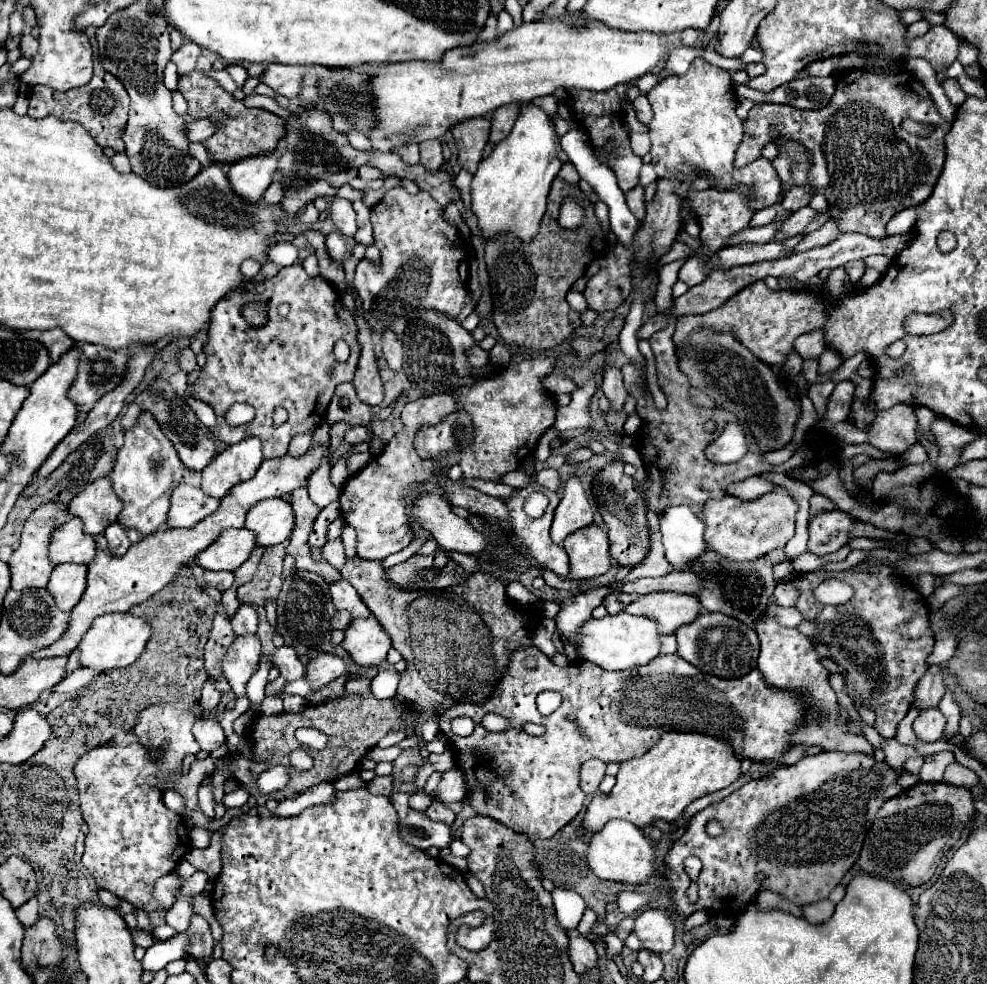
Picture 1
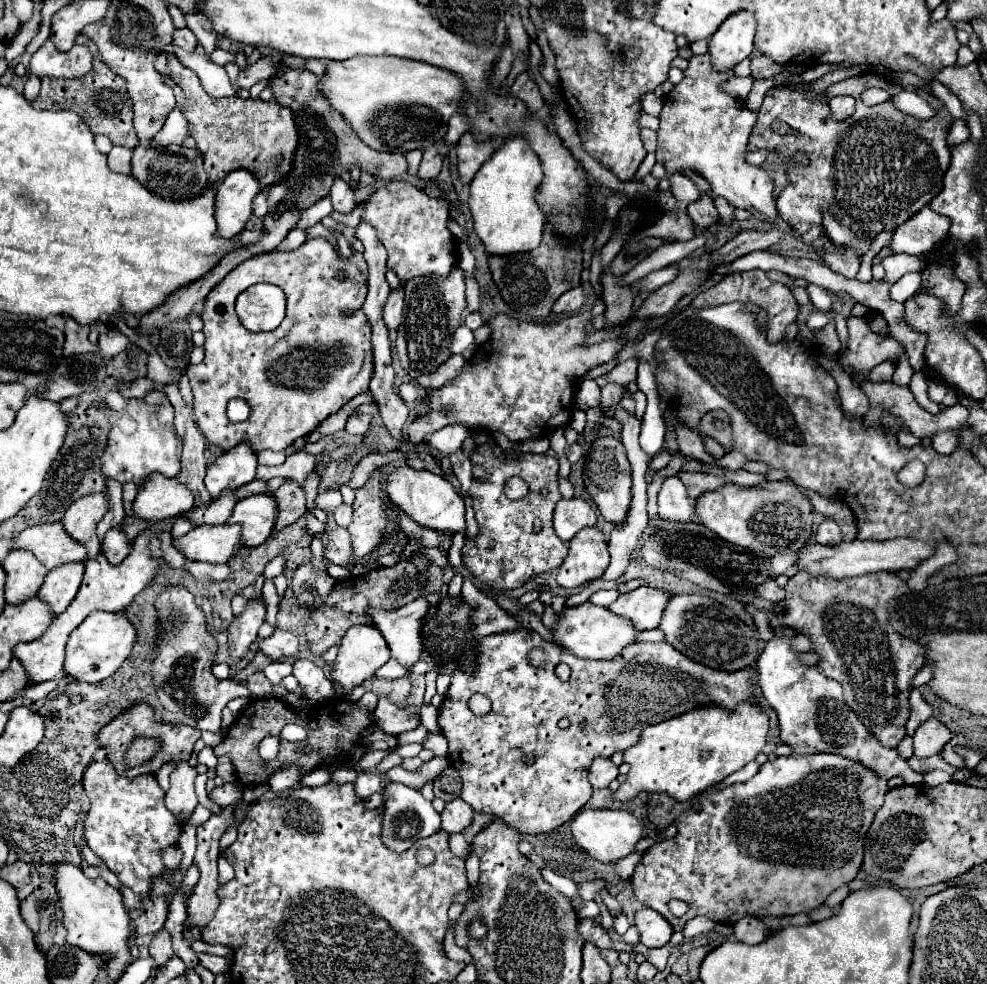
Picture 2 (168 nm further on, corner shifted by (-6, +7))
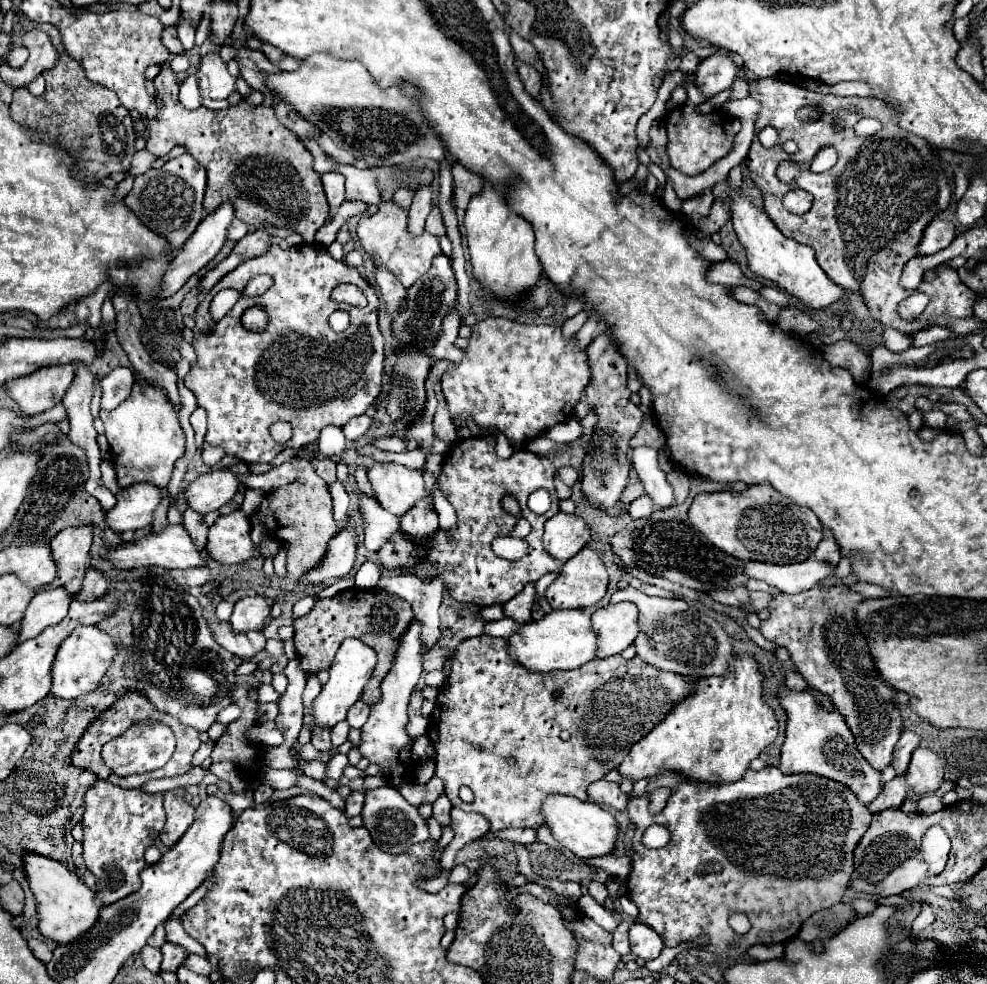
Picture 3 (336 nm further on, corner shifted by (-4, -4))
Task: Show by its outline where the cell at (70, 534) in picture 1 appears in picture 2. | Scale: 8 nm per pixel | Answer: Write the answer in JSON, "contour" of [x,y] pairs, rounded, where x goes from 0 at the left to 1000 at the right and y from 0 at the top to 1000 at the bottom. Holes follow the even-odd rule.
{"contour":[[[64,530],[40,533],[23,539],[15,547],[15,557],[31,559],[48,579],[54,579],[66,571],[84,569],[88,565],[86,553],[72,549],[64,537]]]}

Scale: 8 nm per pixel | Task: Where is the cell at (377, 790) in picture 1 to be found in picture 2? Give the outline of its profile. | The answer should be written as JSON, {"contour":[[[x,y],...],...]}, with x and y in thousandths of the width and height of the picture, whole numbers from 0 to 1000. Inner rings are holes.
{"contour":[[[366,785],[360,793],[360,805],[364,811],[374,811],[380,805],[388,805],[388,791],[382,785]]]}

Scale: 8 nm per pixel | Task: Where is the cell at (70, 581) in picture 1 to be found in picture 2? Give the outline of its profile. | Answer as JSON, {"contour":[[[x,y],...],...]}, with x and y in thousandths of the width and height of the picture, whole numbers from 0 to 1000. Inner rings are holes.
{"contour":[[[68,571],[60,577],[54,577],[48,585],[44,596],[40,598],[40,606],[52,614],[54,624],[62,624],[74,612],[80,602],[82,589],[86,581],[86,571]]]}

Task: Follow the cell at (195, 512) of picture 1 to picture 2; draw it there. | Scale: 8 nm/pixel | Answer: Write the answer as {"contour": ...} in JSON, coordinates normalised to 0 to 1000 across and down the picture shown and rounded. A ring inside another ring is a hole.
{"contour":[[[153,482],[147,492],[141,494],[135,510],[135,522],[147,528],[167,528],[191,520],[198,514],[198,502],[189,494],[181,492],[179,486],[167,486]]]}

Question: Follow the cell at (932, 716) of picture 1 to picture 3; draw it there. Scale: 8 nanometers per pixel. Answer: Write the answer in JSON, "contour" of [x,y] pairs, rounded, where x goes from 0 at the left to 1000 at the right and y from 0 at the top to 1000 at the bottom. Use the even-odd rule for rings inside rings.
{"contour":[[[929,759],[925,763],[923,775],[917,788],[917,796],[925,810],[935,810],[951,802],[951,798],[955,796],[955,775],[957,775],[955,769],[951,769],[941,761]]]}

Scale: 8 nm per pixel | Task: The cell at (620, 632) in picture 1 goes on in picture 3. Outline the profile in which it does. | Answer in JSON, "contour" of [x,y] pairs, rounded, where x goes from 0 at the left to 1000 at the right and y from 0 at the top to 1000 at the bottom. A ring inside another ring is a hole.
{"contour":[[[566,619],[554,623],[546,631],[530,633],[514,649],[516,666],[536,682],[562,682],[562,680],[585,680],[601,670],[605,660],[605,645],[599,639],[599,627],[589,619]]]}

